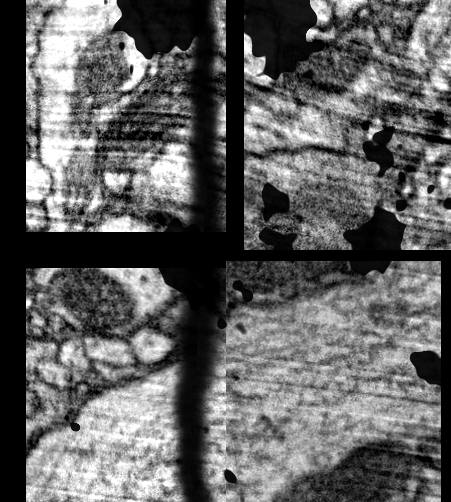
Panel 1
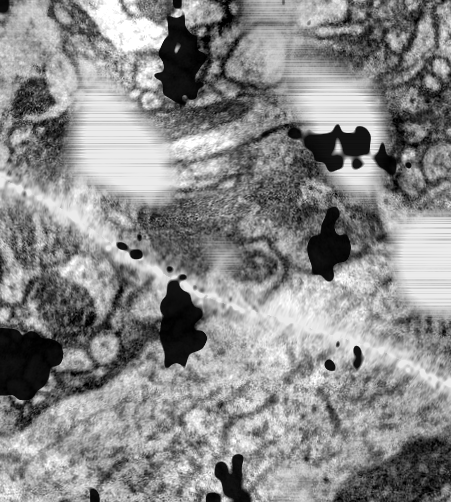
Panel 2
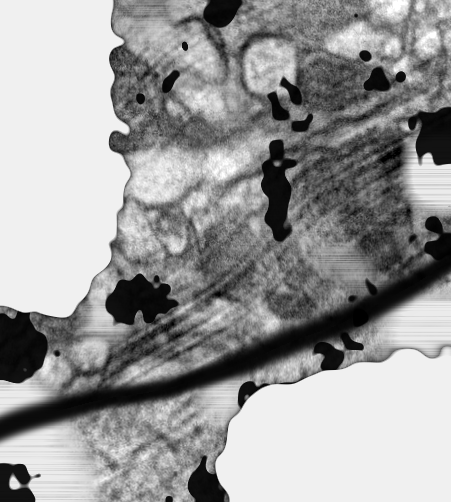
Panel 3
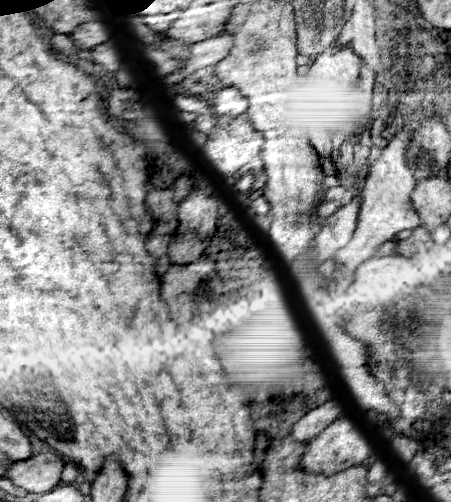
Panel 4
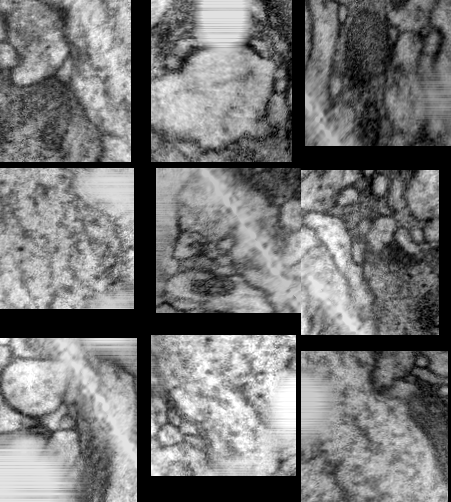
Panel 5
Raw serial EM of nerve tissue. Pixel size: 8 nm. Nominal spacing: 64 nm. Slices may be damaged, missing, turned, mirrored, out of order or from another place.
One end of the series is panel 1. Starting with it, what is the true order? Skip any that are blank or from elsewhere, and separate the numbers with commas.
1, 2, 5, 3, 4

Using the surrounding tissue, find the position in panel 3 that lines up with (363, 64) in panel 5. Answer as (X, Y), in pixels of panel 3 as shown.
(213, 258)

